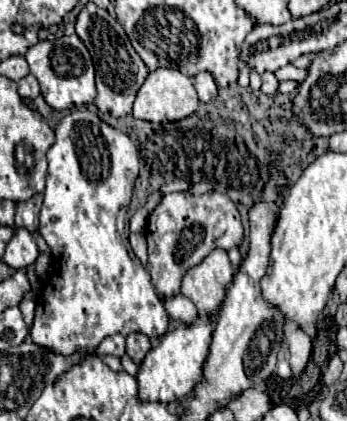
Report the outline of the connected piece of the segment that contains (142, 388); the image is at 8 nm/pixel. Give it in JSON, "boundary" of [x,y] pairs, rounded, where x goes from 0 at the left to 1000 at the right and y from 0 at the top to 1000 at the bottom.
{"boundary":[[[573,751],[550,774],[533,779],[510,779],[481,789],[464,803],[464,817],[452,827],[435,827],[412,860],[401,865],[401,884],[395,884],[395,945],[401,955],[464,955],[464,960],[487,960],[487,955],[510,955],[533,941],[545,941],[556,931],[556,922],[579,907],[579,884],[602,841],[602,822],[608,822],[608,774],[597,765],[597,755]]]}

